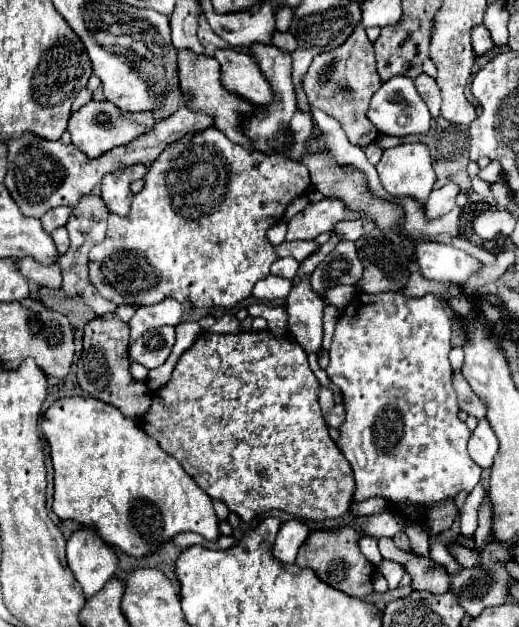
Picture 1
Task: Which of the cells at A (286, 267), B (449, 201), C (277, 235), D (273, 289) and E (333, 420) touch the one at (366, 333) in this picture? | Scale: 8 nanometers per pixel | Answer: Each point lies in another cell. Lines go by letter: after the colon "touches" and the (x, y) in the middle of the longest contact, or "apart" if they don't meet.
A: apart
B: apart
C: apart
D: apart
E: touches (344, 411)

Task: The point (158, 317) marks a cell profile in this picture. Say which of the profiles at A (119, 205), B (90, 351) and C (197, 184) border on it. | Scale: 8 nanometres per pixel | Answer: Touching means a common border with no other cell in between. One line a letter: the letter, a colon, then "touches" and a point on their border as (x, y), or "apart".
A: apart
B: touches (129, 332)
C: touches (172, 296)

